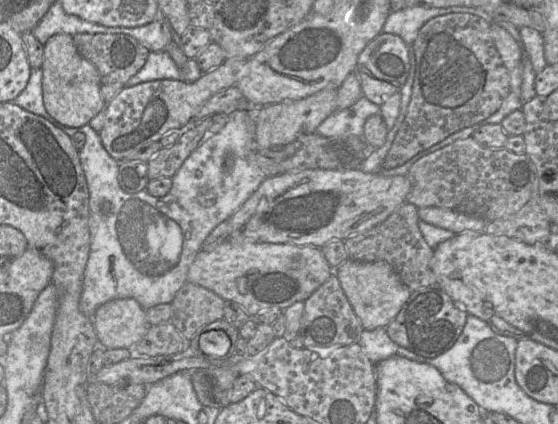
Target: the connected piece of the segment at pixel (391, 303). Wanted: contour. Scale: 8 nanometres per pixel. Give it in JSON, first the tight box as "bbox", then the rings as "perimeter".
{"bbox":[333,259,412,331],"perimeter":[[[348,259],[334,268],[333,272],[366,331],[386,328],[412,292],[386,261],[362,262]]]}

